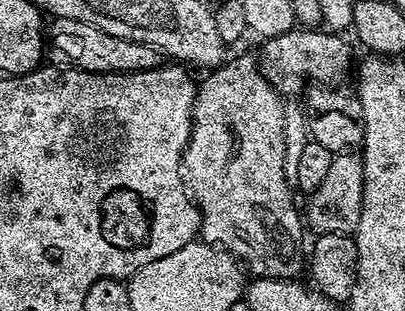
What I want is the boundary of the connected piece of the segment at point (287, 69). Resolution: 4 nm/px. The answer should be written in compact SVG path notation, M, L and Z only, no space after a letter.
M295 28L284 32L284 36L272 36L265 39L261 43L262 54L257 55L258 65L262 68L264 80L268 80L268 84L272 84L275 92L283 96L300 93L305 88L306 82L340 81L350 70L350 46L342 38L345 37L341 33L327 32L322 28Z

